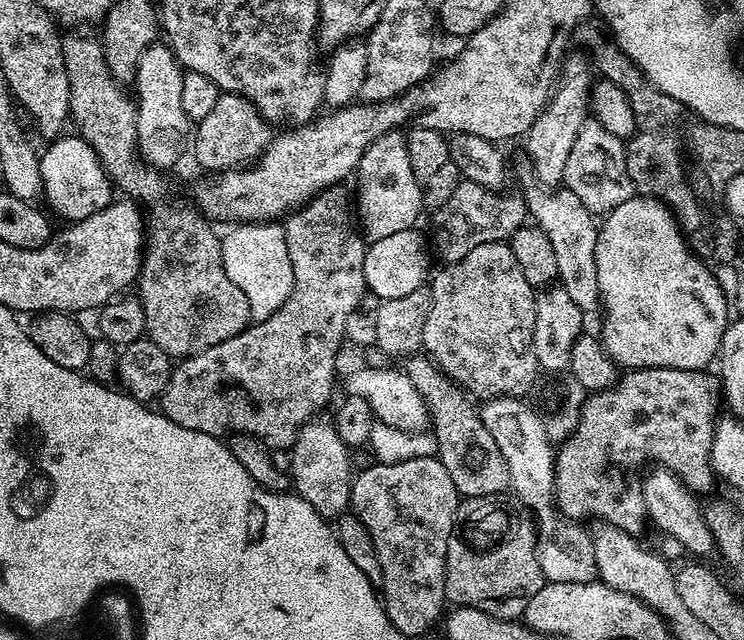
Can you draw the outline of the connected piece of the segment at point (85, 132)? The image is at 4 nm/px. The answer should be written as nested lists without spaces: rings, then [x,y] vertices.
[[[72,30],[69,36],[65,35],[61,39],[60,45],[62,46],[62,58],[64,59],[64,65],[66,66],[66,78],[70,82],[70,106],[68,107],[71,119],[76,120],[75,131],[81,138],[88,143],[88,145],[94,150],[94,154],[98,154],[98,158],[102,162],[102,166],[108,172],[108,179],[112,181],[113,185],[117,189],[120,188],[125,197],[131,198],[133,201],[139,202],[141,205],[149,204],[152,207],[152,213],[149,211],[146,216],[146,247],[144,250],[144,261],[140,263],[140,274],[138,277],[138,299],[140,305],[144,307],[144,317],[146,318],[146,326],[144,331],[147,339],[153,340],[158,346],[162,346],[162,350],[168,356],[173,358],[183,358],[185,356],[193,356],[198,354],[202,350],[206,350],[210,346],[218,346],[218,342],[222,342],[226,338],[234,338],[234,334],[238,334],[244,328],[247,328],[252,315],[250,314],[250,302],[246,302],[246,294],[242,294],[242,290],[238,290],[238,286],[234,286],[234,282],[230,282],[230,278],[226,274],[226,270],[222,266],[222,254],[220,253],[220,241],[221,237],[216,236],[216,232],[211,223],[195,207],[189,206],[189,208],[183,208],[180,204],[172,204],[172,200],[168,197],[168,180],[163,171],[158,168],[153,168],[152,165],[145,163],[141,159],[140,153],[137,151],[136,141],[136,114],[137,105],[134,103],[133,97],[127,96],[125,85],[120,84],[112,76],[110,66],[106,66],[106,58],[104,57],[104,45],[99,39],[96,40],[92,36],[83,36],[83,31]]]

